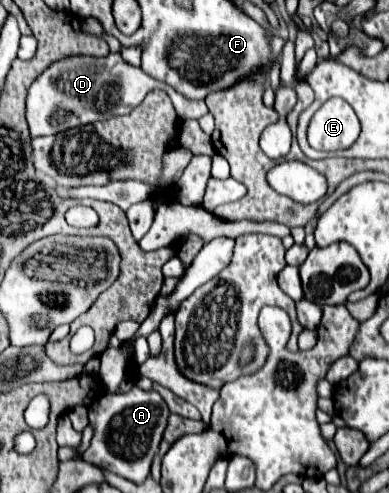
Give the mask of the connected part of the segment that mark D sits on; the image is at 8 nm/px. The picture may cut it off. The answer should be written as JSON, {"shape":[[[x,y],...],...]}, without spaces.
{"shape":[[[121,52],[109,54],[107,58],[83,56],[83,58],[63,60],[61,64],[53,64],[49,70],[45,70],[29,88],[27,122],[31,136],[35,138],[35,136],[59,134],[69,128],[129,114],[155,88],[161,88],[171,96],[177,114],[181,114],[181,120],[201,118],[203,114],[207,114],[207,106],[203,100],[189,100],[183,98],[181,94],[175,94],[169,84],[159,82],[149,74],[145,74],[141,68],[125,62]]]}

